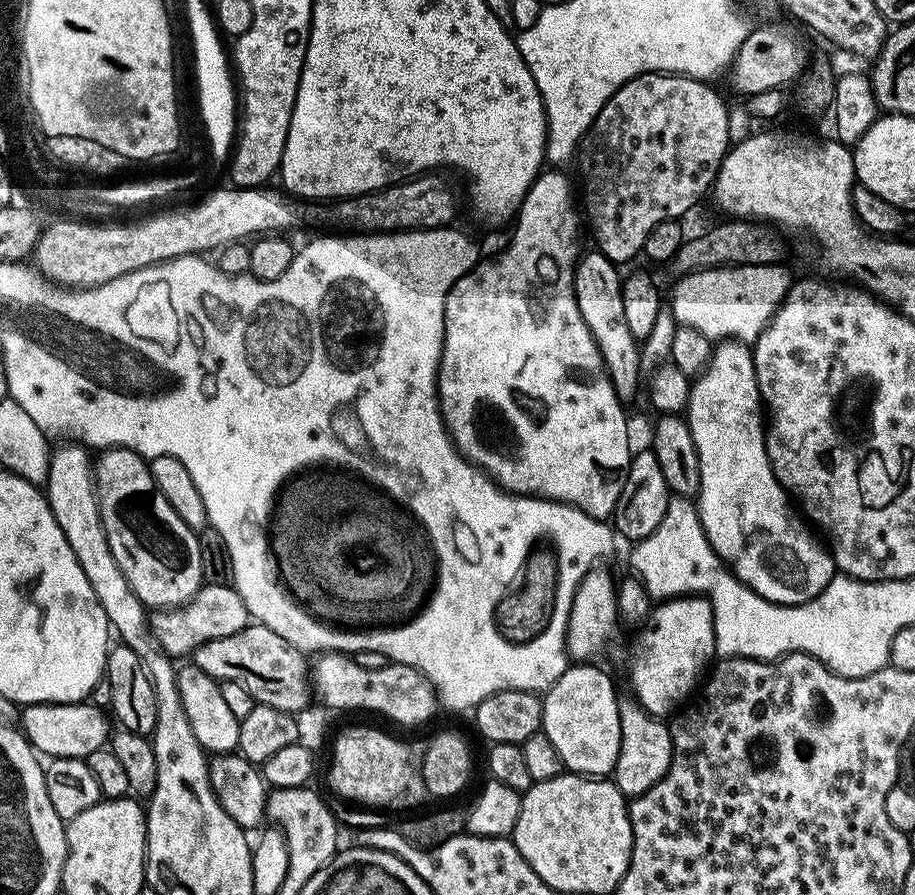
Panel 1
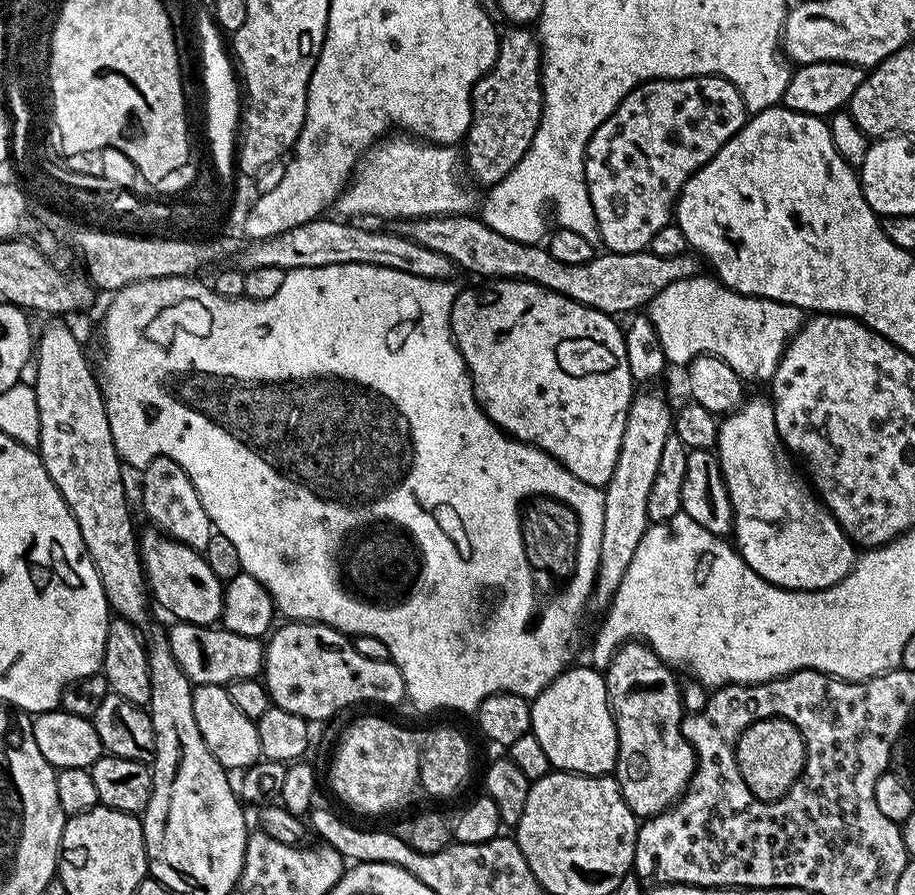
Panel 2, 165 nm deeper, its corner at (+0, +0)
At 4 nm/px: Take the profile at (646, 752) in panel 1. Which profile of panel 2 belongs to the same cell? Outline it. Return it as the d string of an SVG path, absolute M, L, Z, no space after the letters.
M629 640L612 655L606 669L608 699L612 701L612 717L616 720L618 734L618 754L614 775L620 787L626 806L637 818L657 816L672 807L684 791L692 775L696 773L696 752L686 742L682 734L682 722L686 715L682 699L681 681L676 681L677 673L658 658L651 646L638 640Z

